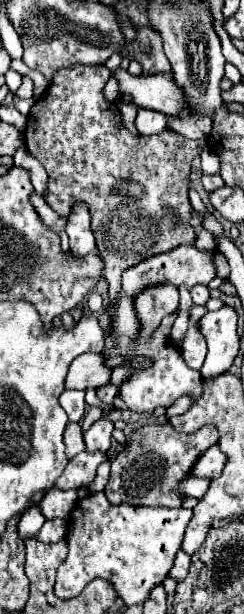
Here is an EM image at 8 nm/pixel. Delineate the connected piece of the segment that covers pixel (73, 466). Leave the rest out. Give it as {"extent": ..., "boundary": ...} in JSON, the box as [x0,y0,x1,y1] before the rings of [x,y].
{"extent":[56,452,106,490],"boundary":[[[80,452],[76,458],[72,458],[66,466],[66,470],[62,472],[62,476],[58,478],[56,490],[72,490],[72,488],[88,488],[96,476],[96,468],[100,466],[100,462],[106,460],[106,454],[86,454]]]}

